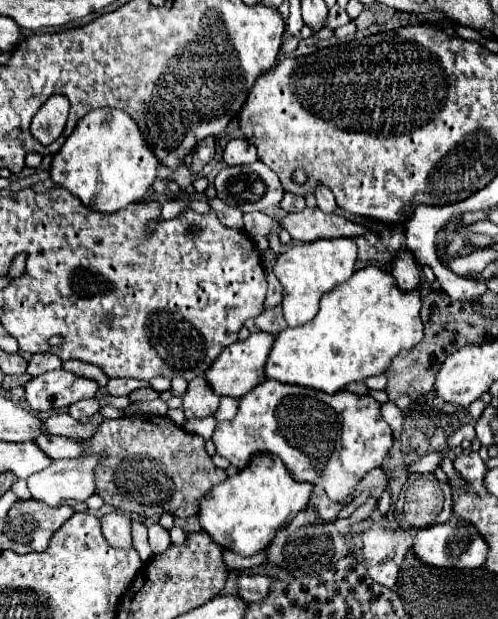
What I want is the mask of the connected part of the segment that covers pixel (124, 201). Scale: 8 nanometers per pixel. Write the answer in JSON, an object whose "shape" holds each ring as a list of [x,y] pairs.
{"shape":[[[99,108],[77,122],[73,134],[55,154],[51,178],[55,184],[81,198],[81,202],[85,202],[85,206],[91,210],[117,212],[145,196],[157,176],[159,166],[159,158],[153,150],[149,150],[143,132],[139,130],[137,122],[129,118],[129,114],[113,108]]]}

